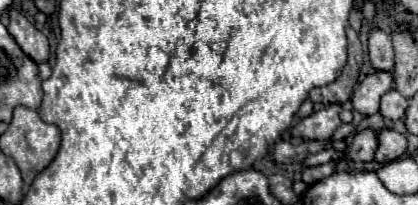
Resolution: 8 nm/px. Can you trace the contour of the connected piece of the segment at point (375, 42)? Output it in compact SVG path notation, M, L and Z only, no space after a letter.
M376 29L368 37L370 63L376 71L394 71L394 47L388 33Z

